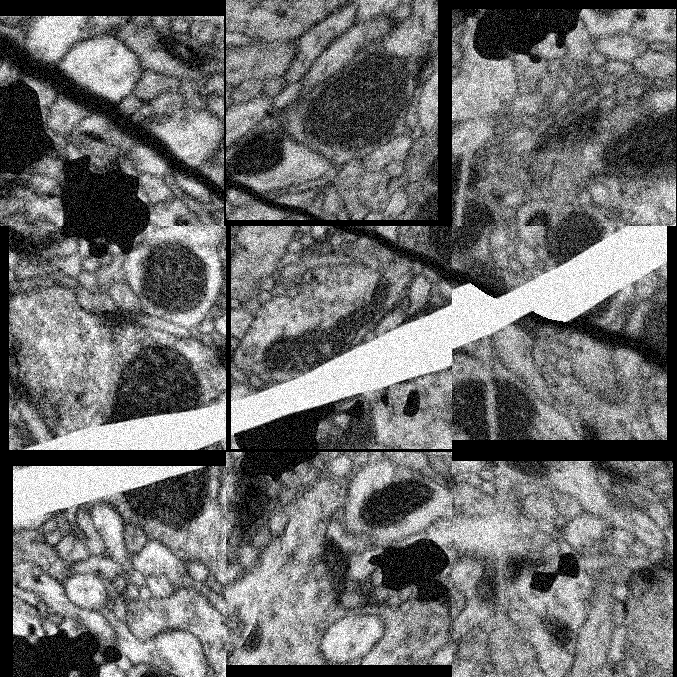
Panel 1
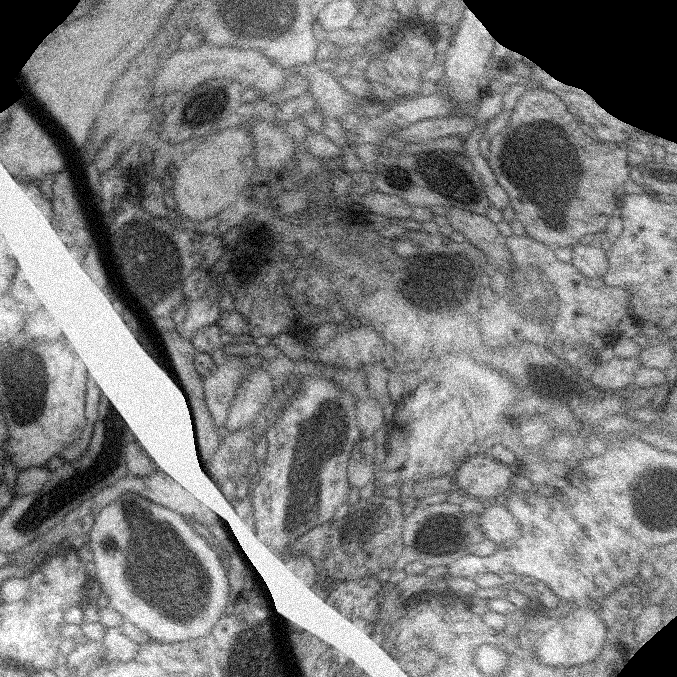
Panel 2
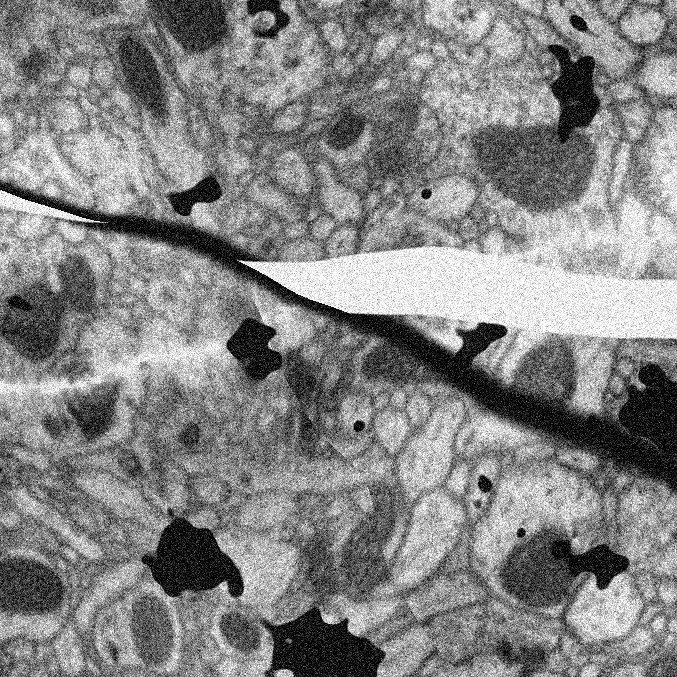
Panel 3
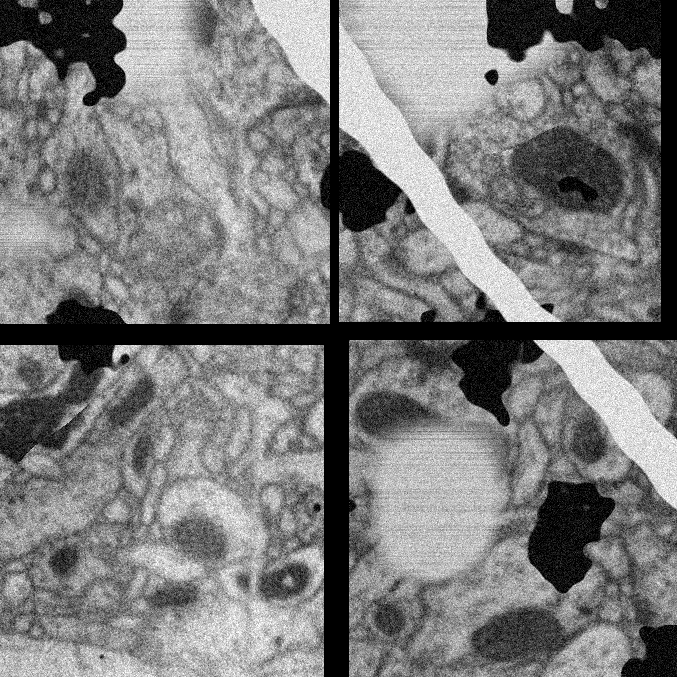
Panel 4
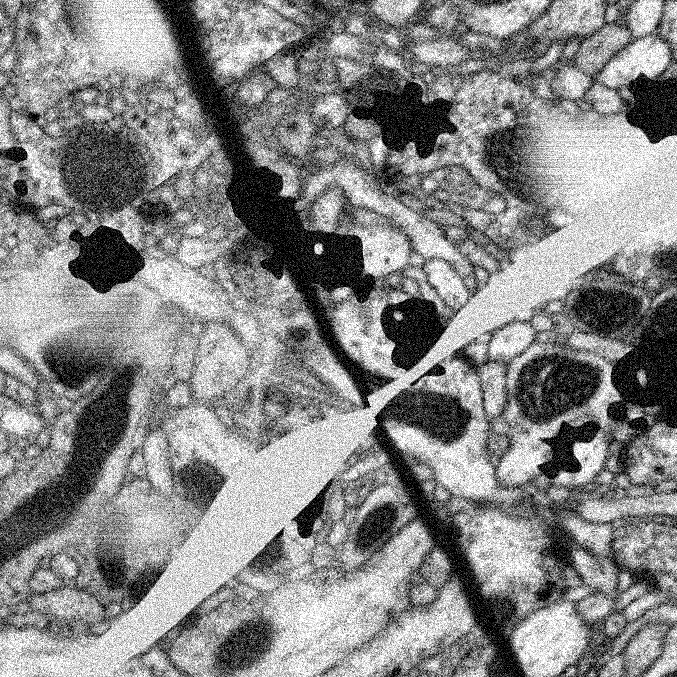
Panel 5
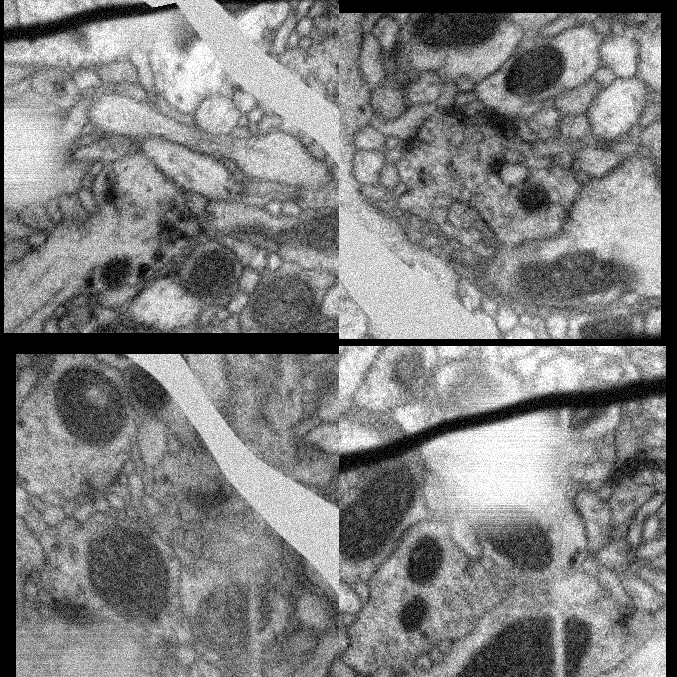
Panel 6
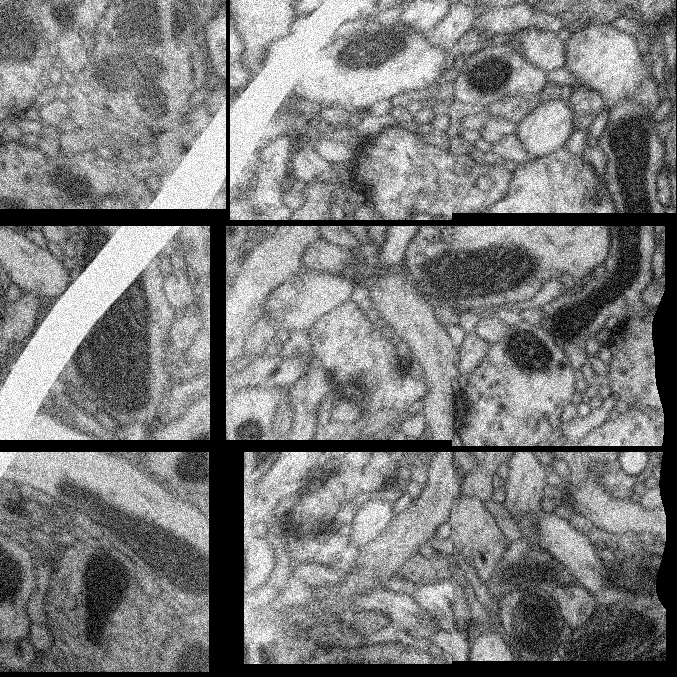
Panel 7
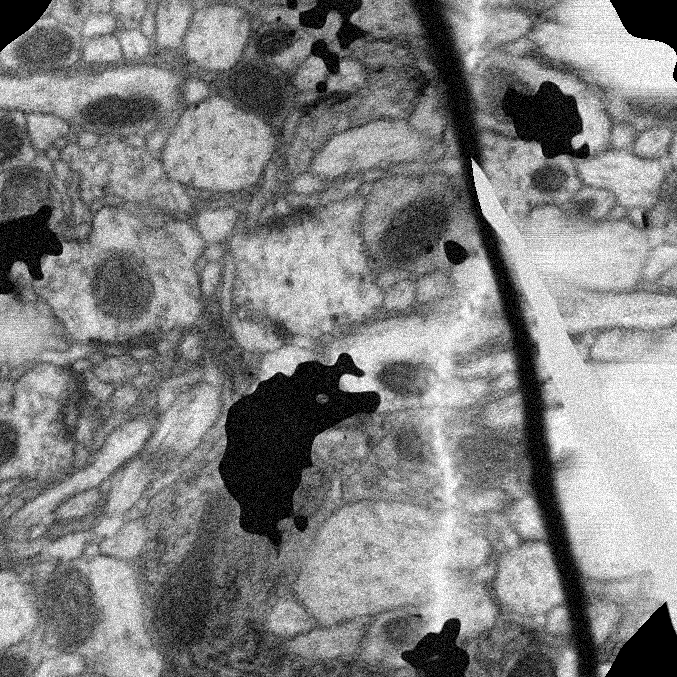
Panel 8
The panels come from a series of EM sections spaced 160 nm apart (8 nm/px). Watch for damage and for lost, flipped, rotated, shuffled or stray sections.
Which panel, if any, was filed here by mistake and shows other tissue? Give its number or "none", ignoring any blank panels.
8

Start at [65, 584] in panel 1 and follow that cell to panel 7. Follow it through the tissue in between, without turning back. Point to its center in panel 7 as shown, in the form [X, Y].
[552, 124]

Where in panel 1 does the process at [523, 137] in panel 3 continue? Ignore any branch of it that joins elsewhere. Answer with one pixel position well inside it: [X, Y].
[136, 397]

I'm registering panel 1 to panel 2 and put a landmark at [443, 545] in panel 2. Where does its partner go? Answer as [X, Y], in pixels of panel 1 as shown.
[385, 503]

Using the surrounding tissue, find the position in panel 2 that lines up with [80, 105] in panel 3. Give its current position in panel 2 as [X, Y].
[667, 332]

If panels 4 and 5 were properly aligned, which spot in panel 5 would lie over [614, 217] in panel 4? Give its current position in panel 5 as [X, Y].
[557, 213]

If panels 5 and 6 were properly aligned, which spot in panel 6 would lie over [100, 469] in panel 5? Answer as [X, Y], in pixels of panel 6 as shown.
[393, 511]

